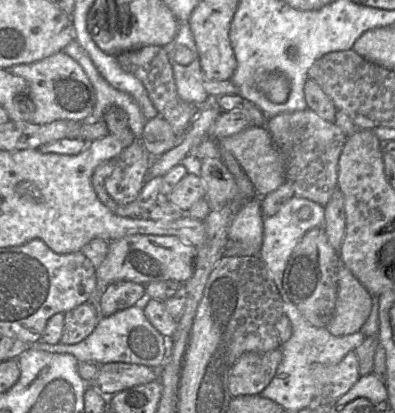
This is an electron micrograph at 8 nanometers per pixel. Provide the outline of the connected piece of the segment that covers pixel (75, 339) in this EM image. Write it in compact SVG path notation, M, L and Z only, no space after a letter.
M85 302L65 313L64 328L60 342L73 345L87 338L96 328L99 316L96 308Z

